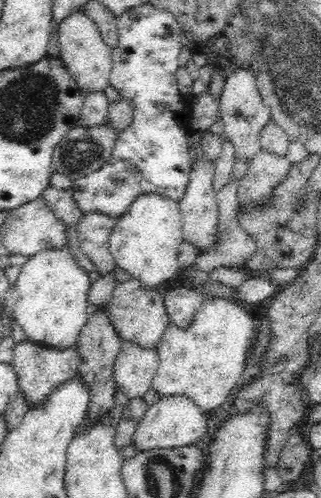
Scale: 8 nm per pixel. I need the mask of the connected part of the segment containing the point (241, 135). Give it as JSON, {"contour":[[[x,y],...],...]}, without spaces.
{"contour":[[[241,65],[226,76],[218,105],[220,118],[224,122],[221,136],[223,139],[229,139],[235,146],[237,160],[243,157],[250,161],[262,149],[260,134],[267,121],[271,119],[271,109],[263,102],[263,97],[257,88],[255,73],[251,72],[251,68]]]}

